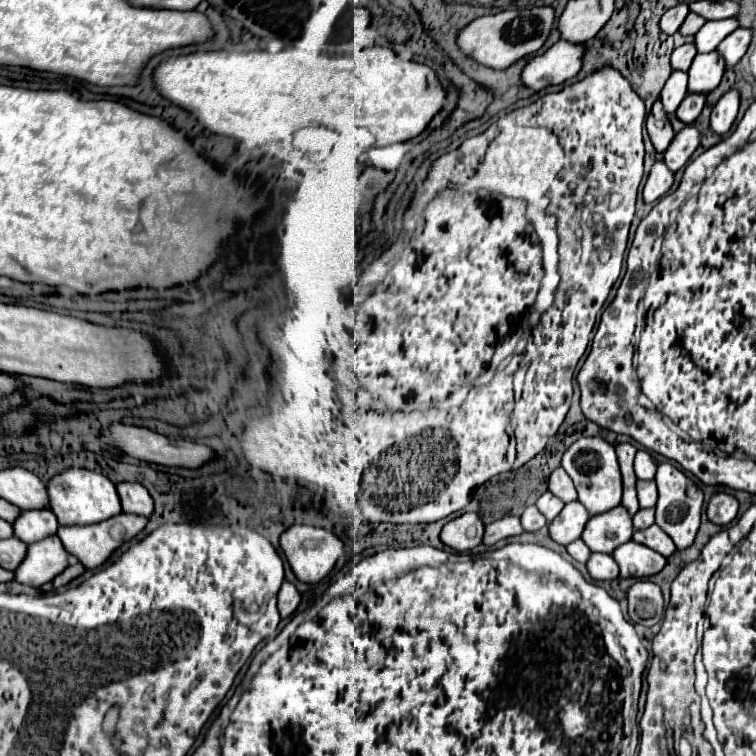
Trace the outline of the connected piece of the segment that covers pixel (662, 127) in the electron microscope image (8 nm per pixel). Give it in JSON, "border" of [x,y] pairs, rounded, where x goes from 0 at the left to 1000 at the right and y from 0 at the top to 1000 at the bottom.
{"border":[[[868,134],[862,139],[862,147],[860,147],[857,160],[854,160],[854,171],[860,176],[860,184],[862,184],[865,197],[870,202],[878,202],[881,194],[886,192],[889,181],[892,181],[892,173],[889,173],[889,165],[886,165],[884,155],[876,147],[876,136],[873,134]]]}

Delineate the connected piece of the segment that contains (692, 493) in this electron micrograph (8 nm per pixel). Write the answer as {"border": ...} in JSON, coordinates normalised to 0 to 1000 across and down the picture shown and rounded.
{"border":[[[873,612],[870,615],[868,639],[870,639],[868,694],[892,716],[892,721],[897,726],[907,726],[907,724],[915,721],[921,702],[926,697],[926,673],[929,673],[929,665],[931,665],[931,652],[913,631],[907,631],[889,612]]]}

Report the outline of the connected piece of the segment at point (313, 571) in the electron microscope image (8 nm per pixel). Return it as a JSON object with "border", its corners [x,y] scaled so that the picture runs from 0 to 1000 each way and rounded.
{"border":[[[386,694],[370,708],[370,724],[389,755],[389,761],[402,771],[421,771],[429,766],[437,753],[442,750],[444,739],[455,731],[455,718],[450,710],[444,710],[439,702],[431,702],[426,697],[410,697],[410,694]]]}

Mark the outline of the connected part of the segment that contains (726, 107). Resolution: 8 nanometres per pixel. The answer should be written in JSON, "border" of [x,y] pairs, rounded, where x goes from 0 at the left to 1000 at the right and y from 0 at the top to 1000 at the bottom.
{"border":[[[963,120],[955,126],[955,131],[944,139],[942,152],[939,152],[939,171],[950,179],[958,179],[966,173],[974,149],[976,149],[976,139],[979,139],[979,126],[974,126],[974,120]]]}

